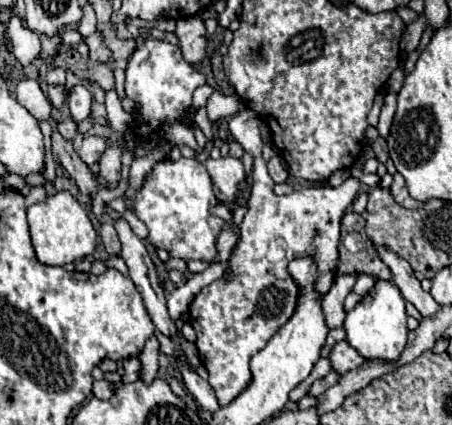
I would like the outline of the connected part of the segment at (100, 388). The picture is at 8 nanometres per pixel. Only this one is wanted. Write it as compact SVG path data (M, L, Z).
M94 380L94 396L100 398L100 400L108 400L112 396L112 390L110 390L110 382L106 380Z

